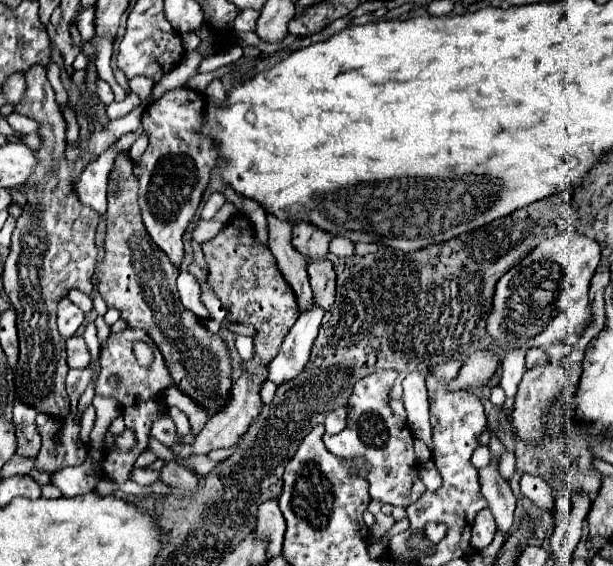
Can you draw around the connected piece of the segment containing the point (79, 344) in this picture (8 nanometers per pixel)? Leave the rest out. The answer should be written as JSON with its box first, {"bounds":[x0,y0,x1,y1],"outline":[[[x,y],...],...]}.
{"bounds":[66,335,90,369],"outline":[[[80,335],[70,337],[66,341],[66,349],[68,349],[68,367],[72,369],[86,369],[90,363],[90,353],[86,349],[86,343]]]}

